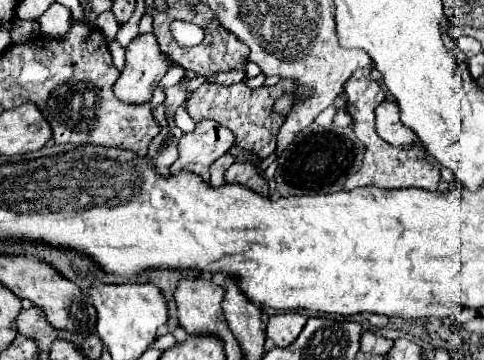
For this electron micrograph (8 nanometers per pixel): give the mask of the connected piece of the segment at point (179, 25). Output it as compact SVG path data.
M175 20L170 25L170 32L180 45L187 47L198 45L204 38L203 30L190 22Z

